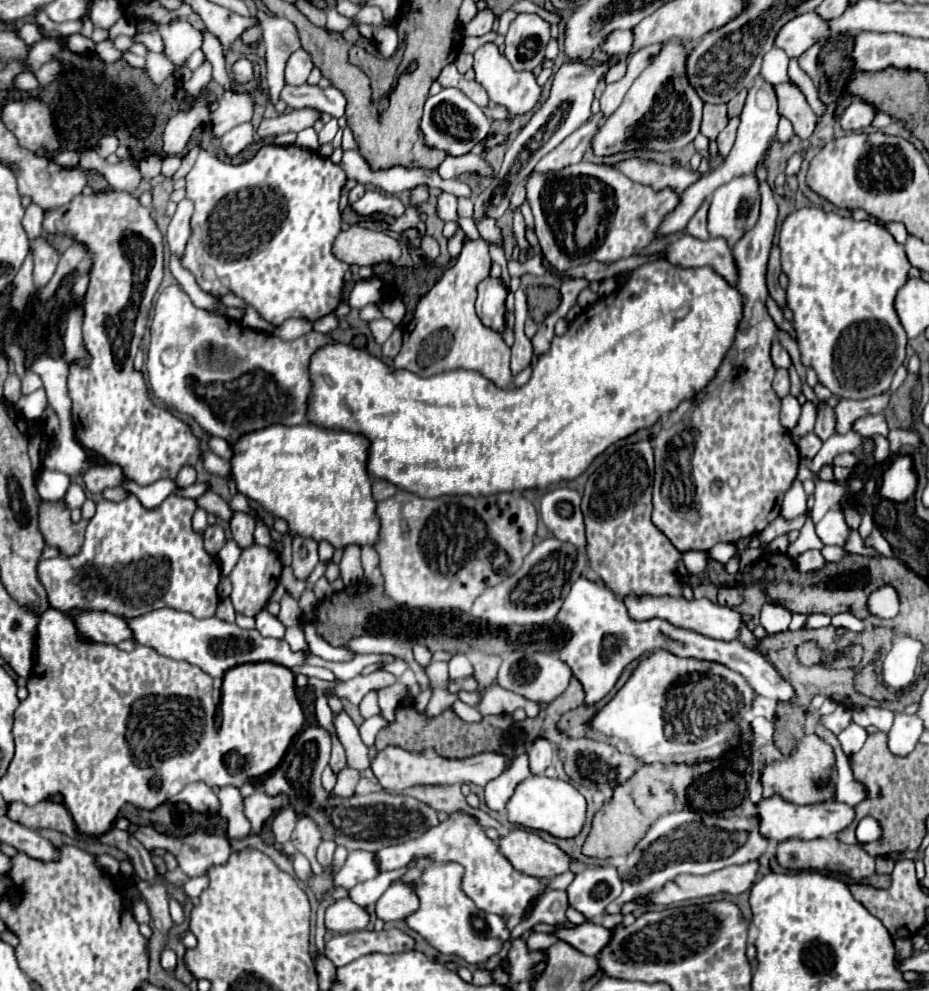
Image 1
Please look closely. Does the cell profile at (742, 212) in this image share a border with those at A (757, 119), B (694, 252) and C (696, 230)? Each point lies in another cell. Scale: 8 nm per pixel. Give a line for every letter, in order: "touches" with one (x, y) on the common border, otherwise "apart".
A: touches (730, 180)
B: touches (724, 238)
C: touches (707, 218)

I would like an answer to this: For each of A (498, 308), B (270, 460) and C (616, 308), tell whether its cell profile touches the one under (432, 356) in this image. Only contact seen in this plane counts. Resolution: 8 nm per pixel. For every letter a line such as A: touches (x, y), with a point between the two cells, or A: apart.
A: touches (480, 319)
B: apart
C: touches (451, 370)

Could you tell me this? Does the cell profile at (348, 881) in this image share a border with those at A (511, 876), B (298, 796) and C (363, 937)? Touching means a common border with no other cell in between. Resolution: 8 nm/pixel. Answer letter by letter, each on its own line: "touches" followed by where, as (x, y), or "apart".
A: touches (375, 862)
B: touches (362, 849)
C: apart

